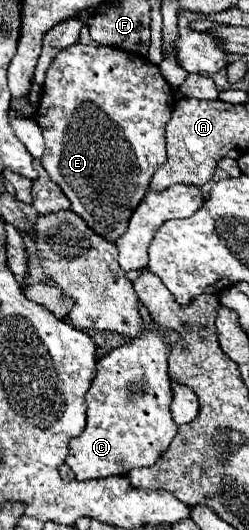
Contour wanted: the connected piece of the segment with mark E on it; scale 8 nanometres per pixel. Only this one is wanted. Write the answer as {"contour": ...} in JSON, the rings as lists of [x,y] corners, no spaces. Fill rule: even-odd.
{"contour":[[[78,43],[62,49],[52,59],[34,115],[46,139],[46,151],[40,161],[52,181],[58,183],[70,199],[72,211],[98,235],[116,241],[126,231],[132,211],[148,191],[150,177],[166,161],[164,133],[174,105],[174,89],[162,77],[158,65],[150,63],[146,57],[138,57],[138,53],[118,47]]]}

